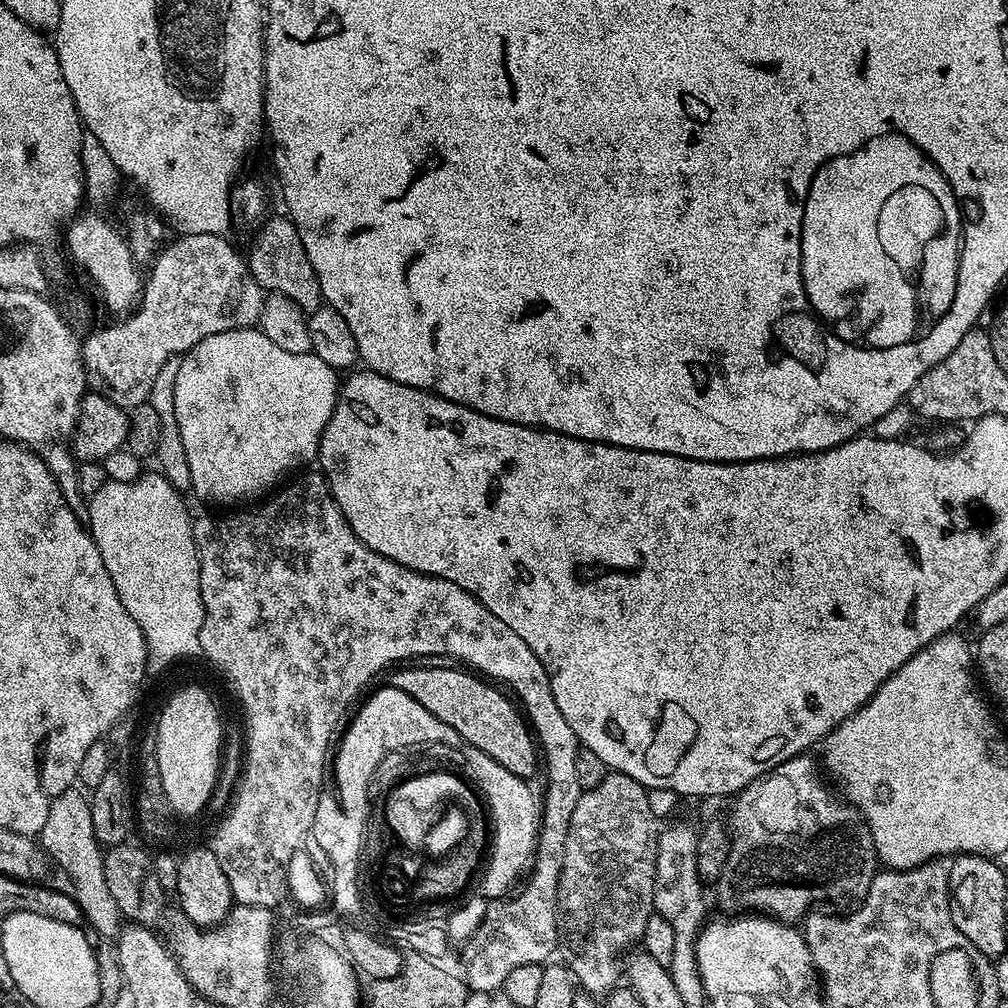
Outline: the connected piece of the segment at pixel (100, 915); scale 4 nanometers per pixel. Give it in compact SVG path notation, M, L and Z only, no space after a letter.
M73 786L54 800L38 840L44 851L53 858L55 865L57 862L70 876L74 884L72 895L87 925L90 924L104 936L114 938L119 935L122 927L122 915L106 884L104 850L94 834L91 803L87 797L82 798L81 793L83 791L79 787Z

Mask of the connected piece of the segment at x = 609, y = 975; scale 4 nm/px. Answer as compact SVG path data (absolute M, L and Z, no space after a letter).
M609 771L608 775L598 782L598 786L586 788L581 791L578 798L578 806L574 806L574 815L570 818L570 830L566 834L566 854L562 858L560 867L560 889L558 890L558 902L556 911L558 913L558 948L564 957L563 963L572 973L575 983L585 993L596 998L603 998L617 987L622 976L622 957L633 947L635 942L643 941L646 922L654 915L652 903L654 902L654 872L656 864L656 841L658 827L656 828L656 812L652 809L652 800L649 789L639 784L634 778L630 778L621 772Z

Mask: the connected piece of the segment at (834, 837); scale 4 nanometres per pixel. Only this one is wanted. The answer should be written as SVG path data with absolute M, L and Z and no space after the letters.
M801 754L782 762L774 770L759 776L753 784L746 785L735 797L736 805L732 808L732 824L730 820L730 852L726 858L726 866L720 872L719 880L715 881L716 896L728 914L763 914L773 920L796 922L813 911L819 900L829 900L832 904L855 905L863 900L870 890L870 882L876 877L878 861L876 851L872 846L872 835L863 816L845 802L835 791L831 792L822 781L816 777L816 764L811 760L811 755Z

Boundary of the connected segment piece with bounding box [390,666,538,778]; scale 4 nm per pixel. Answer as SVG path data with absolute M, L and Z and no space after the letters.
M404 666L396 670L401 672L393 674L390 680L391 687L410 694L414 702L422 702L422 706L426 706L426 710L430 710L434 718L458 730L464 744L482 750L482 754L490 754L490 758L494 758L498 766L506 766L510 774L532 778L536 768L538 772L538 744L534 739L534 733L523 711L511 699L508 701L499 692L501 689L495 683L460 666L452 666L456 668L408 667L412 666Z

